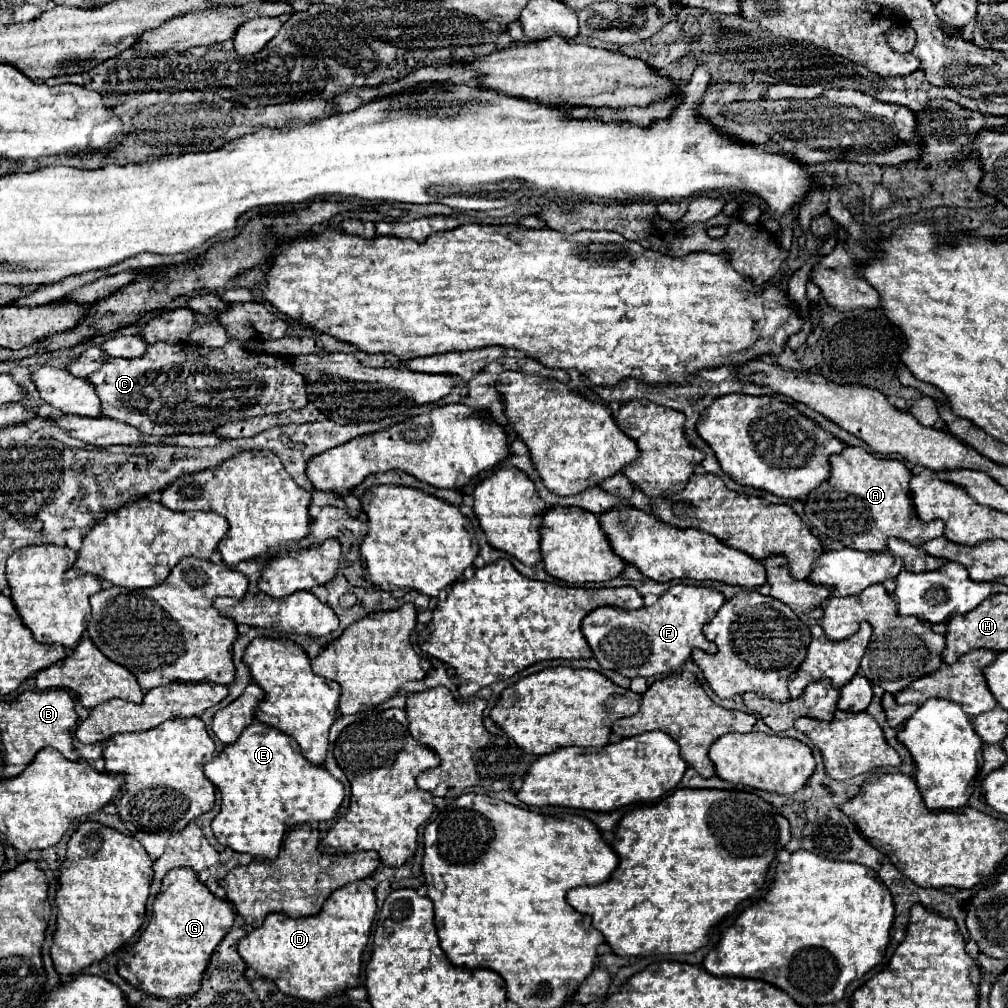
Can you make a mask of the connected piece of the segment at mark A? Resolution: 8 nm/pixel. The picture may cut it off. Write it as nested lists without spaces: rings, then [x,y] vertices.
[[[846,446],[842,452],[832,454],[830,476],[816,490],[804,498],[806,524],[818,530],[820,536],[838,540],[848,548],[860,552],[882,552],[890,536],[906,540],[912,546],[922,546],[926,540],[944,534],[944,522],[922,522],[908,496],[910,470],[900,460],[876,458],[874,454]]]

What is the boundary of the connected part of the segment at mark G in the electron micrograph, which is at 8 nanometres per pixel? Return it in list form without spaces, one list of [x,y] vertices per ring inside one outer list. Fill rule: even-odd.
[[[176,868],[162,880],[146,930],[118,960],[118,974],[134,988],[158,998],[192,996],[200,988],[200,980],[212,952],[232,924],[232,906],[218,900],[202,882],[198,882],[192,868]]]

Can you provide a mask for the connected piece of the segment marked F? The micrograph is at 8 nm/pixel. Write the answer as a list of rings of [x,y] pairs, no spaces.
[[[678,584],[664,592],[650,608],[596,608],[582,620],[582,634],[590,644],[594,658],[606,670],[616,670],[628,678],[650,678],[658,674],[668,674],[674,668],[682,666],[690,658],[690,652],[694,648],[716,654],[716,646],[710,644],[710,640],[704,640],[702,628],[716,616],[724,600],[726,598],[714,588]]]

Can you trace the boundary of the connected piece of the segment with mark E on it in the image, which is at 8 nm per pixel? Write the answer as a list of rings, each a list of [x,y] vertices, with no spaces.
[[[258,720],[248,726],[234,744],[224,746],[224,750],[206,764],[206,778],[220,790],[222,806],[212,820],[212,832],[222,846],[232,848],[234,852],[248,852],[266,860],[274,860],[280,852],[282,836],[290,826],[312,824],[332,820],[344,800],[344,786],[322,766],[310,764],[302,754],[294,738],[288,734],[266,726]]]

